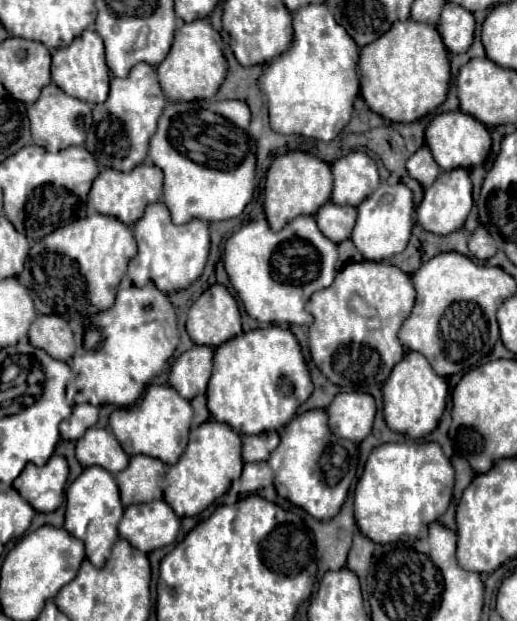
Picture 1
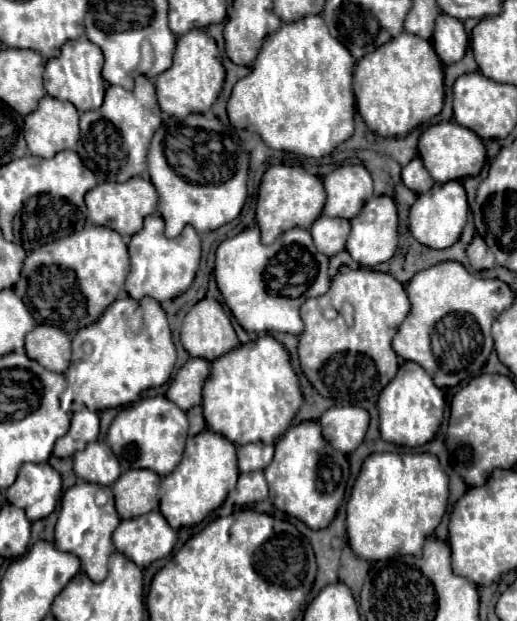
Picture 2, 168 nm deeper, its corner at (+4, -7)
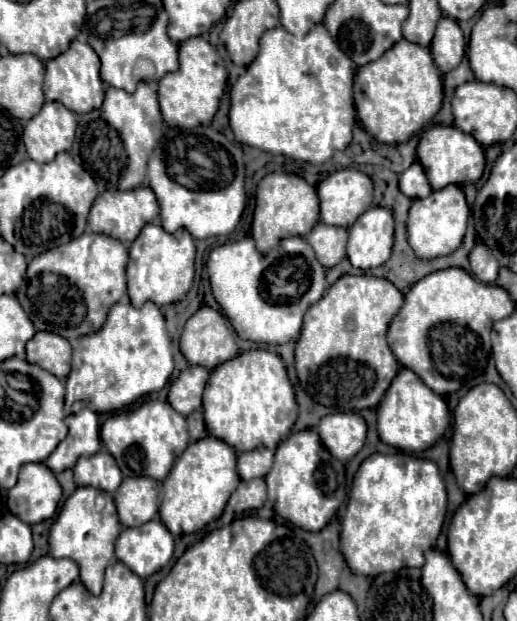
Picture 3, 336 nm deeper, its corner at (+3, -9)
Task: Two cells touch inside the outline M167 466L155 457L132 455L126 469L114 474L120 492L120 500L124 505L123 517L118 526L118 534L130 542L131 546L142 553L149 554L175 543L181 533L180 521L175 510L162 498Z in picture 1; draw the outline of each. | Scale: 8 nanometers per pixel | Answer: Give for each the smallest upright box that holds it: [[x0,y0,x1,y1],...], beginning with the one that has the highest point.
[[114,455,167,507],[118,499,181,554]]

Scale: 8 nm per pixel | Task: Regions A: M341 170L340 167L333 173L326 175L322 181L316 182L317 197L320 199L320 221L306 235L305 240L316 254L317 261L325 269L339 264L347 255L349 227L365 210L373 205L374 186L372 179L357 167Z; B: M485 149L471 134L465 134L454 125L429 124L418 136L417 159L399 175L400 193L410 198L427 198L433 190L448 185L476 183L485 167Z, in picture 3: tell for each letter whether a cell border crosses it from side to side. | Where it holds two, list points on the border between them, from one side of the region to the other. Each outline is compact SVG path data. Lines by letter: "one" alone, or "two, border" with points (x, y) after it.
A: two, border (320, 221), (341, 225), (348, 229)
B: two, border (416, 161), (423, 167), (428, 184), (433, 189)

